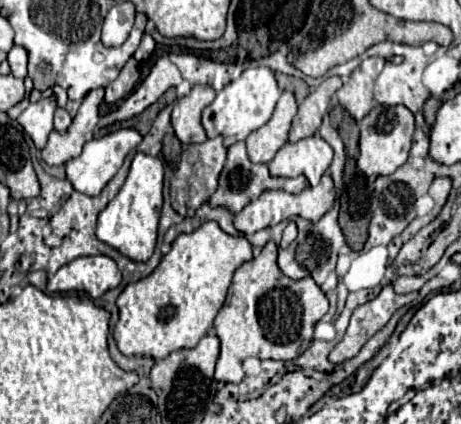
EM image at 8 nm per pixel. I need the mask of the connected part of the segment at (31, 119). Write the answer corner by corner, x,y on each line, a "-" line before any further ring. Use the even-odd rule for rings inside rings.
55,97
29,103
29,107
17,117
17,123
33,139
35,147
41,151
47,143
47,135
53,131
53,111
57,109

